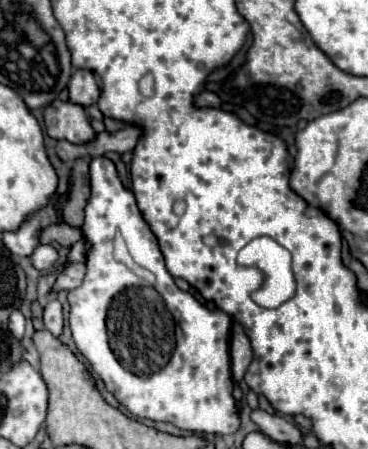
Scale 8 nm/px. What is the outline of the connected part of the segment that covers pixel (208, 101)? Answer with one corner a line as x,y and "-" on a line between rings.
203,91
195,97
195,105
199,107
221,107
221,97
211,91

